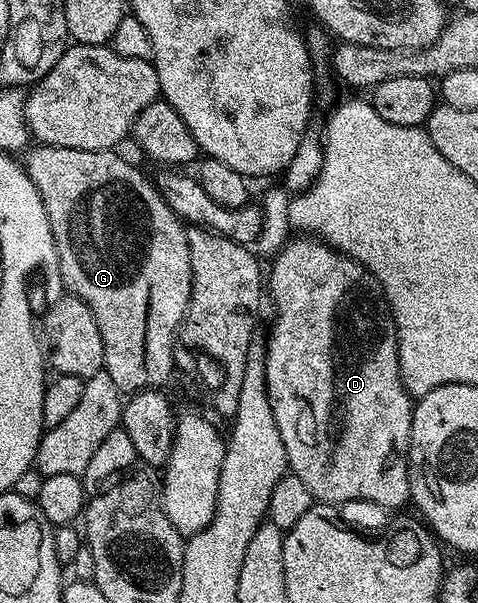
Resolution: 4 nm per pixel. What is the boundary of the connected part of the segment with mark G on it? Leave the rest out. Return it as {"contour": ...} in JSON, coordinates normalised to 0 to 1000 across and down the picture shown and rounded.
{"contour":[[[105,239],[71,242],[52,254],[50,277],[59,295],[75,308],[84,328],[92,335],[92,348],[100,355],[100,368],[109,375],[109,395],[117,401],[121,439],[130,456],[130,476],[144,489],[163,491],[192,514],[192,527],[201,527],[201,542],[209,547],[209,561],[218,567],[218,615],[243,633],[257,653],[331,647],[339,635],[366,615],[364,574],[372,546],[389,527],[389,511],[397,504],[402,481],[402,434],[393,421],[393,395],[383,367],[347,338],[324,300],[312,299],[289,279],[278,279],[245,250],[203,252],[201,249],[151,249],[149,245],[113,245]]]}

